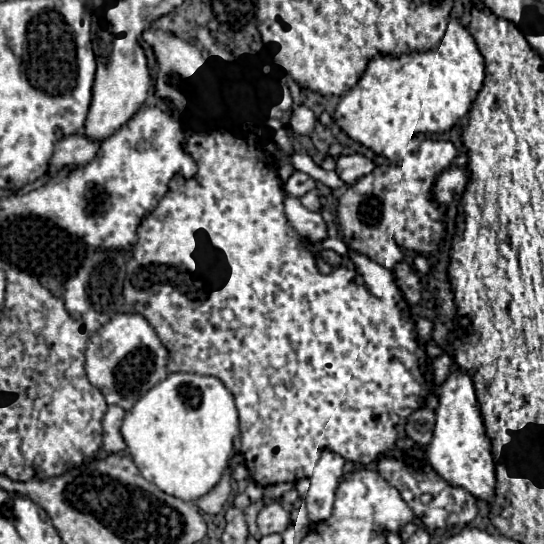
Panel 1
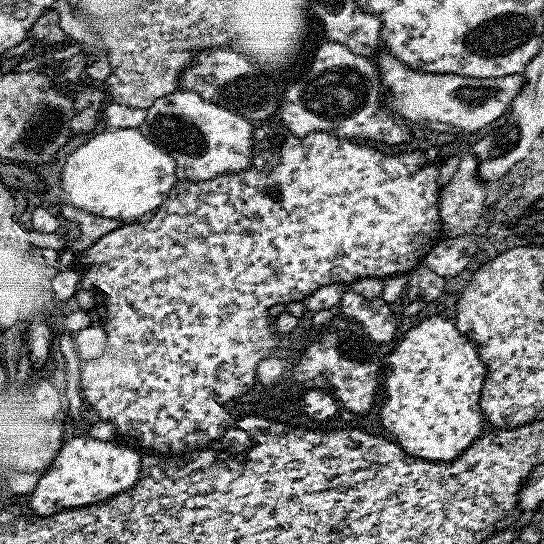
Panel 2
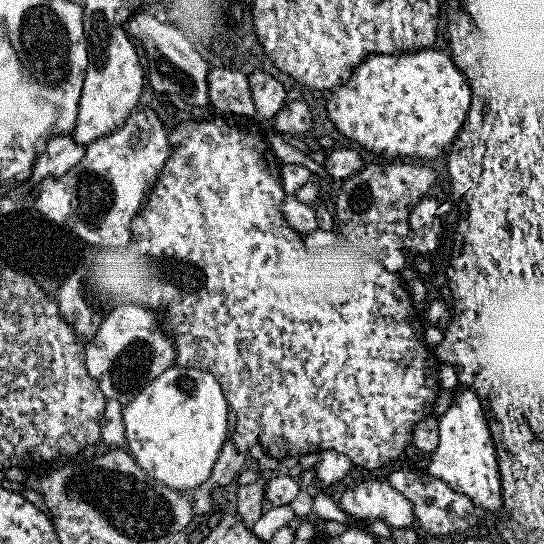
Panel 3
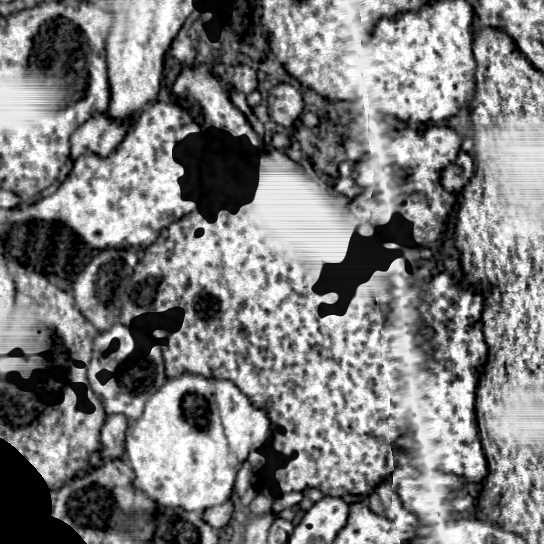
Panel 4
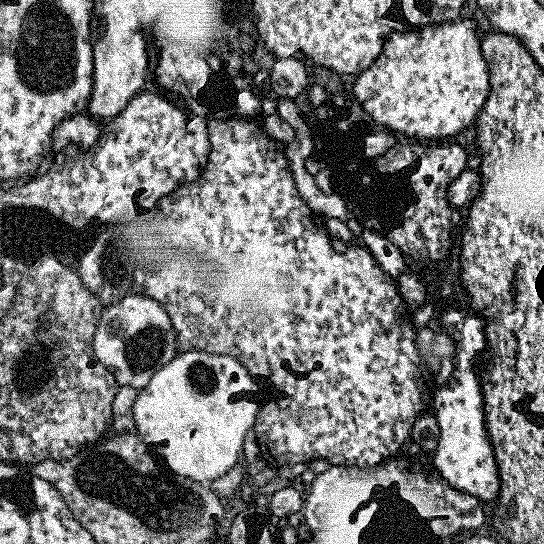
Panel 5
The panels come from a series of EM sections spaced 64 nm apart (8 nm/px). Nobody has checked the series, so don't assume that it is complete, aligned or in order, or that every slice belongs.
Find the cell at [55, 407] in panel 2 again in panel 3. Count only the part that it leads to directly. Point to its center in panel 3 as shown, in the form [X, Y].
[373, 500]

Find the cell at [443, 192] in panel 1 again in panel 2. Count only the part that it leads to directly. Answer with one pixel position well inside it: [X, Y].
[318, 404]

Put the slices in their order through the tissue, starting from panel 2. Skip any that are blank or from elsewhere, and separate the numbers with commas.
2, 3, 1, 5, 4

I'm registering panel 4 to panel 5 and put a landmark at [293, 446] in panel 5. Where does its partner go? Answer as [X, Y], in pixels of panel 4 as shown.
[286, 474]

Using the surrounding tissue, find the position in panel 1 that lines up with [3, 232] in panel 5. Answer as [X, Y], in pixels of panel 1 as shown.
[8, 240]

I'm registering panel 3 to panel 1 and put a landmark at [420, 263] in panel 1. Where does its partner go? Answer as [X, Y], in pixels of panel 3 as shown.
[424, 269]

